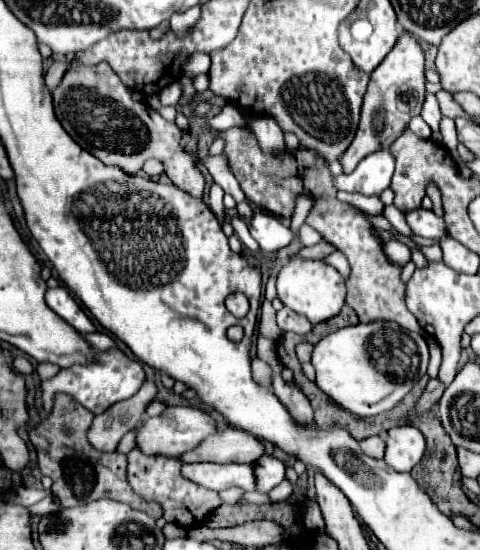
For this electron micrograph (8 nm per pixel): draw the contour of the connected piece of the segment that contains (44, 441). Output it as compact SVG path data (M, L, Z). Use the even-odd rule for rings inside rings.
M58 393L58 397L54 399L54 409L46 417L46 421L36 425L34 429L30 429L30 441L36 447L40 473L54 481L52 495L60 501L62 507L86 505L86 503L106 497L106 499L126 503L132 509L150 513L150 517L160 519L162 517L160 505L140 499L130 489L130 485L126 481L126 455L120 455L116 451L100 453L86 441L86 431L90 427L92 417L94 415L88 409L84 409L82 405L78 405L72 397L66 397L66 393ZM66 427L72 429L72 435L66 435L62 431Z

